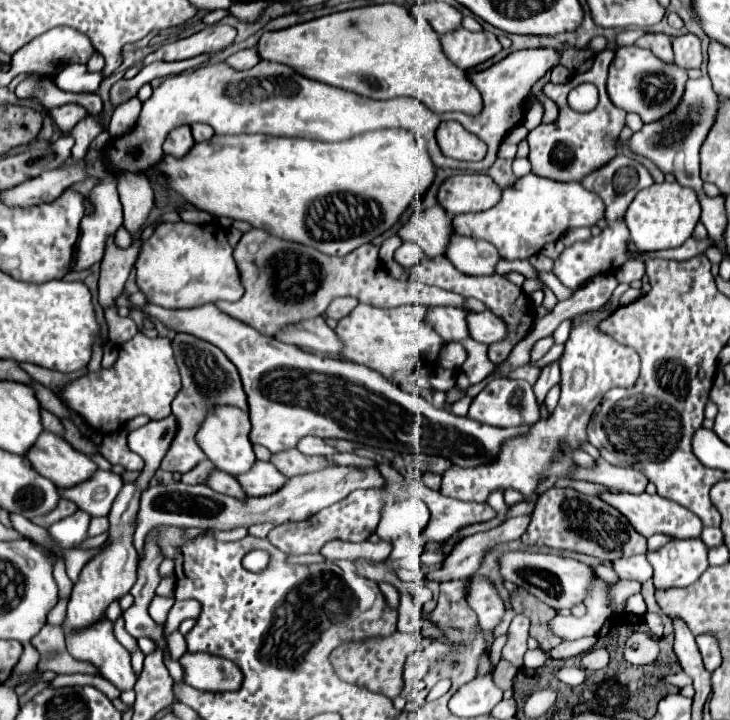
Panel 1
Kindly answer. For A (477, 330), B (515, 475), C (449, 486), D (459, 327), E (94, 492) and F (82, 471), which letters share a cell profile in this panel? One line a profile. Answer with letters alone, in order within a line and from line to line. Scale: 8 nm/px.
A
B C
D
E
F

